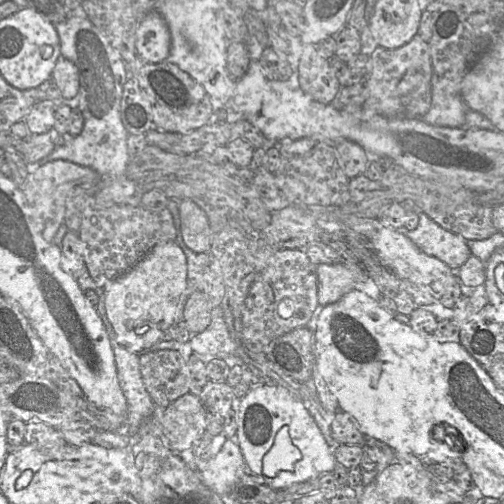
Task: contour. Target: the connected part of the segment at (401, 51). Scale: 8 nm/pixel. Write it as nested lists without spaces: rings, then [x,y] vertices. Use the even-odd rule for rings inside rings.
[[[418,33],[399,48],[377,47],[371,58],[369,98],[364,106],[389,118],[423,118],[431,107],[434,73],[428,42]]]

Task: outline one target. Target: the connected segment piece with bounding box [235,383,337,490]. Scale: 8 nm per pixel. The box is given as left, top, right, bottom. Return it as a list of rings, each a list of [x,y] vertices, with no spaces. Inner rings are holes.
[[[261,383],[252,387],[241,399],[237,410],[235,441],[241,450],[247,470],[263,479],[275,490],[305,482],[320,473],[333,472],[337,462],[319,427],[294,393],[277,383]],[[288,426],[292,443],[300,450],[301,459],[290,471],[268,477],[264,469],[264,456],[274,443],[277,432]]]

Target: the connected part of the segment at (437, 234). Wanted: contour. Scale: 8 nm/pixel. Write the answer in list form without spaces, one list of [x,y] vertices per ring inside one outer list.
[[[420,211],[418,226],[412,230],[398,230],[404,233],[422,252],[429,256],[433,256],[444,262],[454,272],[468,260],[472,255],[467,245],[467,241],[461,236],[445,230],[436,222],[434,222],[426,213]]]

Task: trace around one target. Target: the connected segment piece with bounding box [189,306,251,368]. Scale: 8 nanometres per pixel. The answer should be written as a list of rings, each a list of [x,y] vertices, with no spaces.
[[[220,306],[213,308],[210,325],[201,333],[191,334],[189,343],[193,353],[206,364],[212,359],[221,359],[230,368],[251,364],[248,351],[232,339]]]

